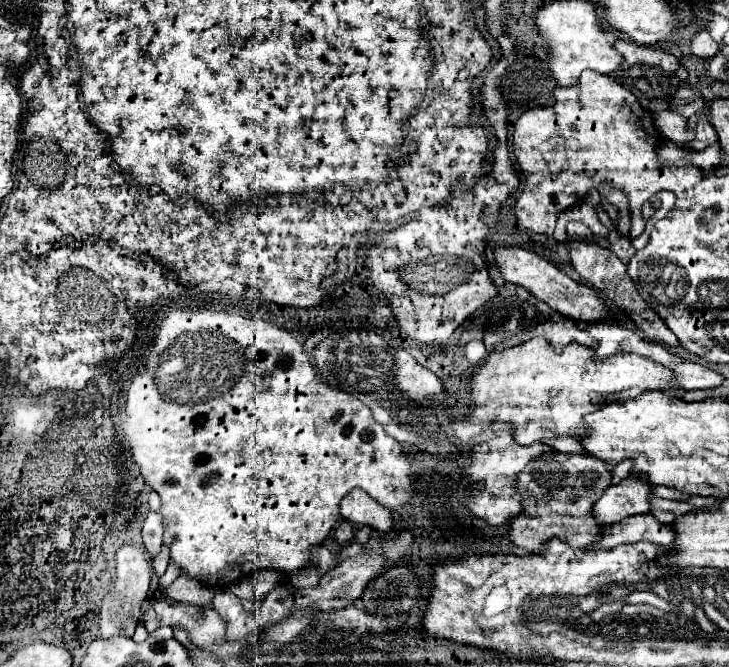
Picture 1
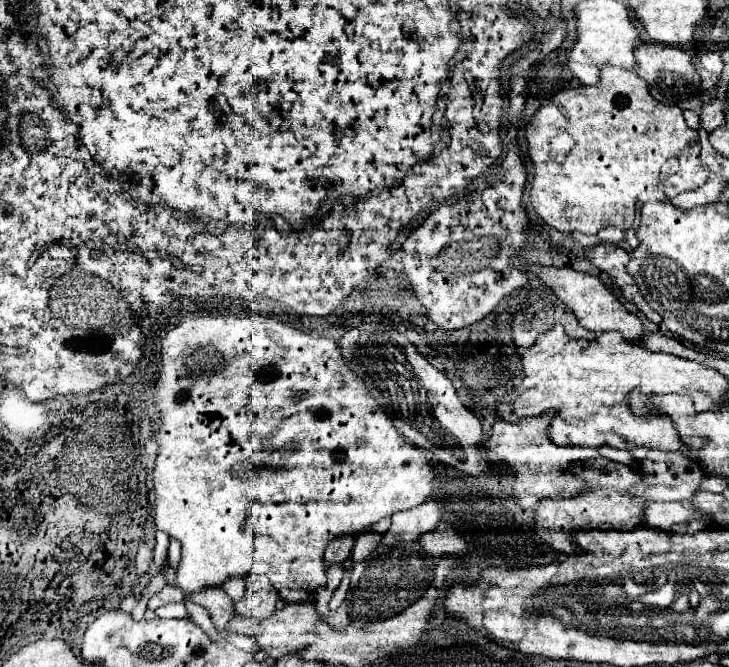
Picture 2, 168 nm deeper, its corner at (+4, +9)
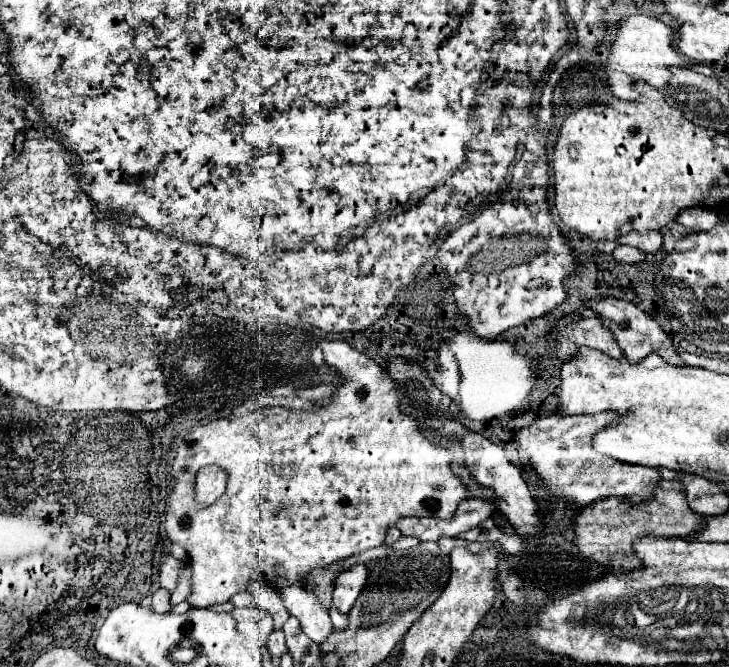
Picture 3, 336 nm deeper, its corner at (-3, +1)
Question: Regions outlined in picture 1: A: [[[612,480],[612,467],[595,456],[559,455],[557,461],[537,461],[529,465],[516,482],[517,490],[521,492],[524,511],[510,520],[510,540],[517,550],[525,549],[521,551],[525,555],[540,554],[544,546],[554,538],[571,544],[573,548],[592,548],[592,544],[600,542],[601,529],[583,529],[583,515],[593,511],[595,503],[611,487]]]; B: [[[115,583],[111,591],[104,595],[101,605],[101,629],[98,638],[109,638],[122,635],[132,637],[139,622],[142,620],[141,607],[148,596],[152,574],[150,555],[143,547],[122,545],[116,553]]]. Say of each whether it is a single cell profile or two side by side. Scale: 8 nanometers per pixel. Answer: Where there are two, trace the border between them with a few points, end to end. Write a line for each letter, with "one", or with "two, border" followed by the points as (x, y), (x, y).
A: one
B: one

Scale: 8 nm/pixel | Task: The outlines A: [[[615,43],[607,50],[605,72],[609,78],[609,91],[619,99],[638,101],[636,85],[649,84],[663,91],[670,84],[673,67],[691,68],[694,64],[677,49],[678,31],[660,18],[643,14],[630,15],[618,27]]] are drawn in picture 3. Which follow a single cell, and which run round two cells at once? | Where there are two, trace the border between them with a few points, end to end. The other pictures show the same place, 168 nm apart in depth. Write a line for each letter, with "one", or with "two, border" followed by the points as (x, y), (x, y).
A: one

